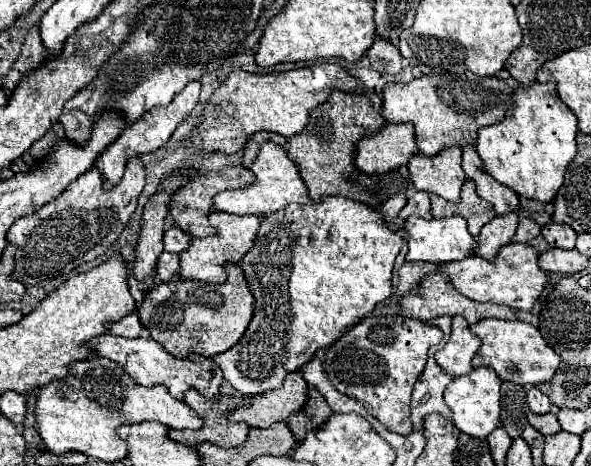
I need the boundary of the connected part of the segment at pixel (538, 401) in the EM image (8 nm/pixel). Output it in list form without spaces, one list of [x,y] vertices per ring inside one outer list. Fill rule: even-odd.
[[[532,386],[528,390],[528,406],[534,414],[546,414],[552,410],[552,402],[550,398],[546,398],[546,394],[542,394],[536,386]]]

